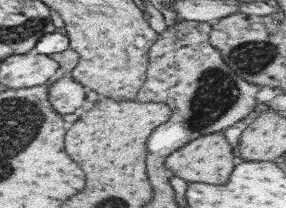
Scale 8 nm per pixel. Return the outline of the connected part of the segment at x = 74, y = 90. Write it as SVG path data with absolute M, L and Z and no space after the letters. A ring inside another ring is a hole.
M69 77L59 78L49 84L47 101L60 114L71 114L81 106L87 90Z

